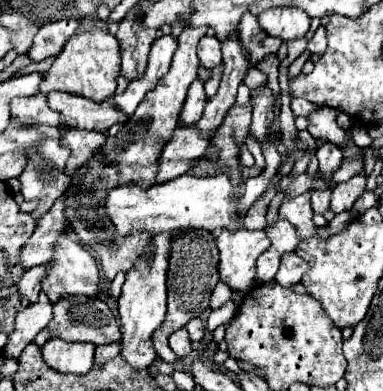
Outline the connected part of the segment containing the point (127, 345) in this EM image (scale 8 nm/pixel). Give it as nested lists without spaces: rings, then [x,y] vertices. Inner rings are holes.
[[[157,234],[153,236],[153,258],[147,256],[127,272],[127,280],[123,284],[121,296],[119,296],[119,320],[121,320],[121,358],[135,370],[145,370],[155,360],[151,334],[161,326],[165,320],[165,300],[167,300],[167,258],[169,258],[169,234]]]

